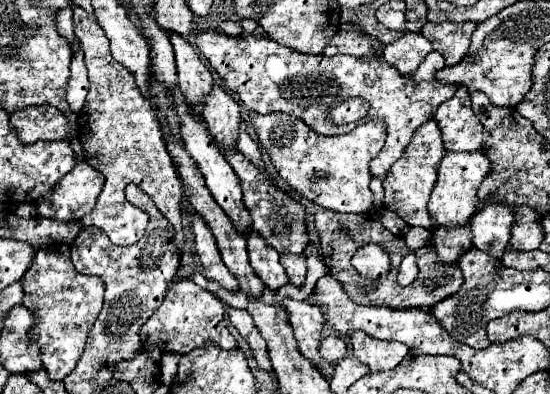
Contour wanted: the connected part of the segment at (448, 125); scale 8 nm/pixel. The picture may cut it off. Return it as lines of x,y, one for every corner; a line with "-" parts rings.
458,86
456,94
438,106
434,118
442,130
446,150
480,150
482,148
482,126
470,108
470,94
464,86

